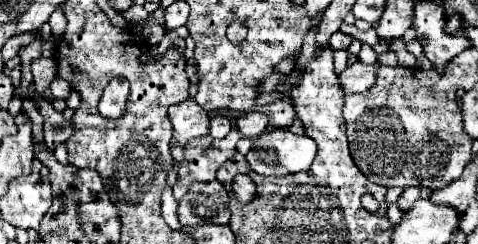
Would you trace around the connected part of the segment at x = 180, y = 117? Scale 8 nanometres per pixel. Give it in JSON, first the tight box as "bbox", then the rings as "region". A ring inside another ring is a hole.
{"bbox":[168,99,208,163],"region":[[[186,99],[182,103],[176,103],[168,109],[168,117],[174,127],[172,137],[172,157],[176,163],[184,159],[184,145],[198,135],[208,135],[208,113],[194,101]]]}

